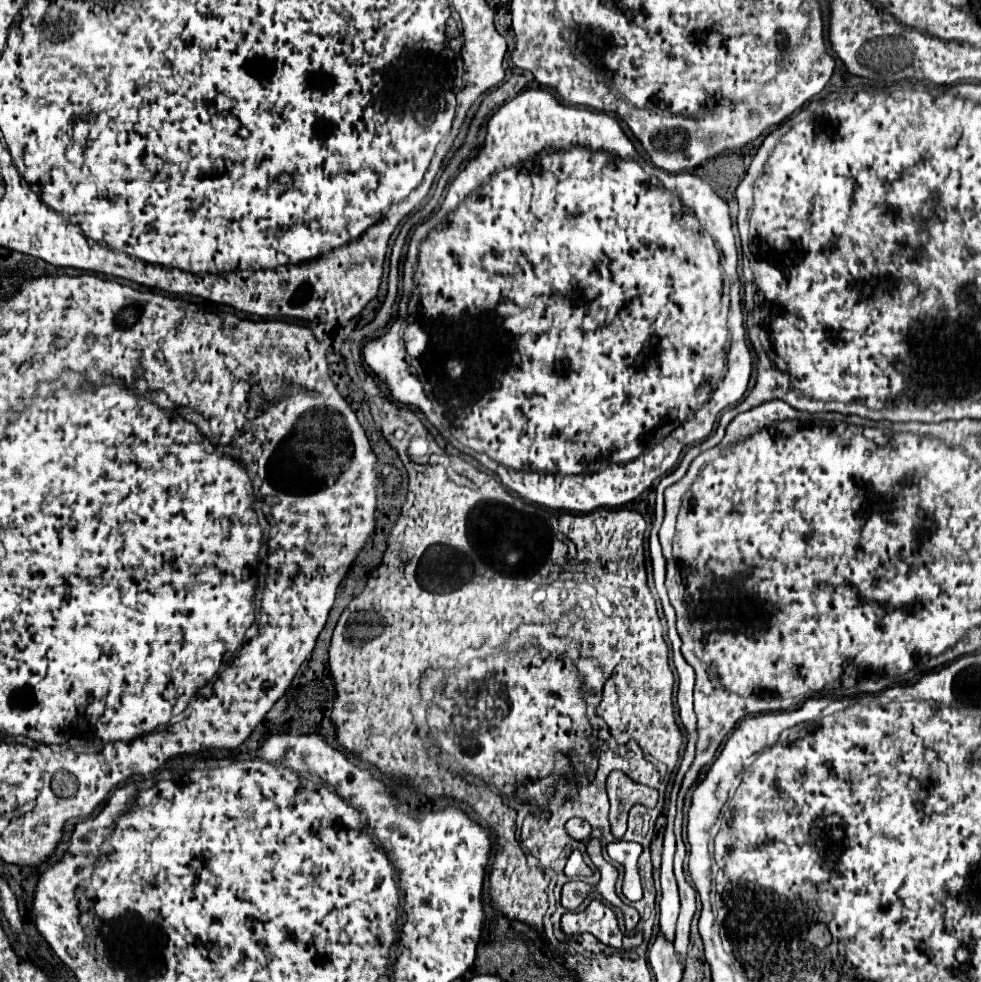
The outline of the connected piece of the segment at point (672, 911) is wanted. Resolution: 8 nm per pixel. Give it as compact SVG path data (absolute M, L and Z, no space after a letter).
M669 824L665 828L665 840L663 840L663 864L661 864L661 932L673 940L675 932L675 920L679 912L679 894L677 894L677 882L673 876L673 854L675 854L675 836L673 836L673 826Z

